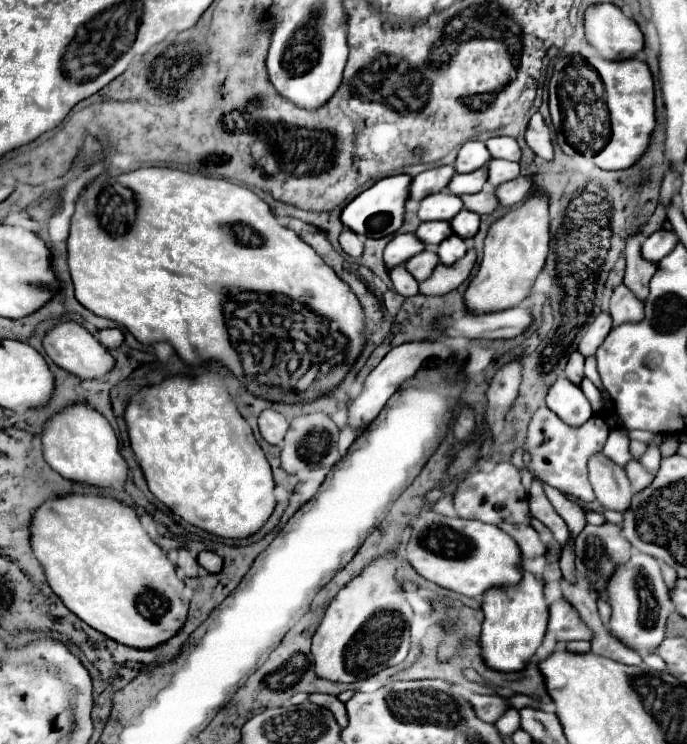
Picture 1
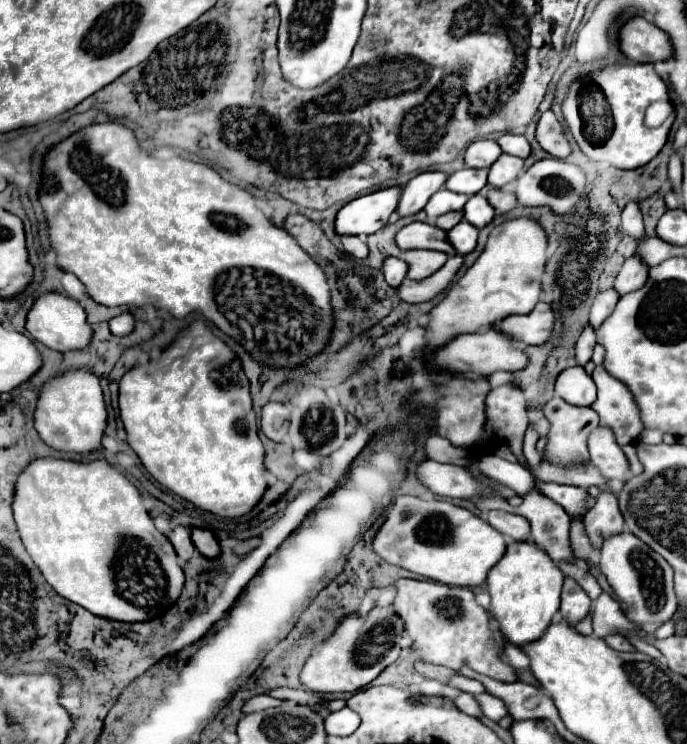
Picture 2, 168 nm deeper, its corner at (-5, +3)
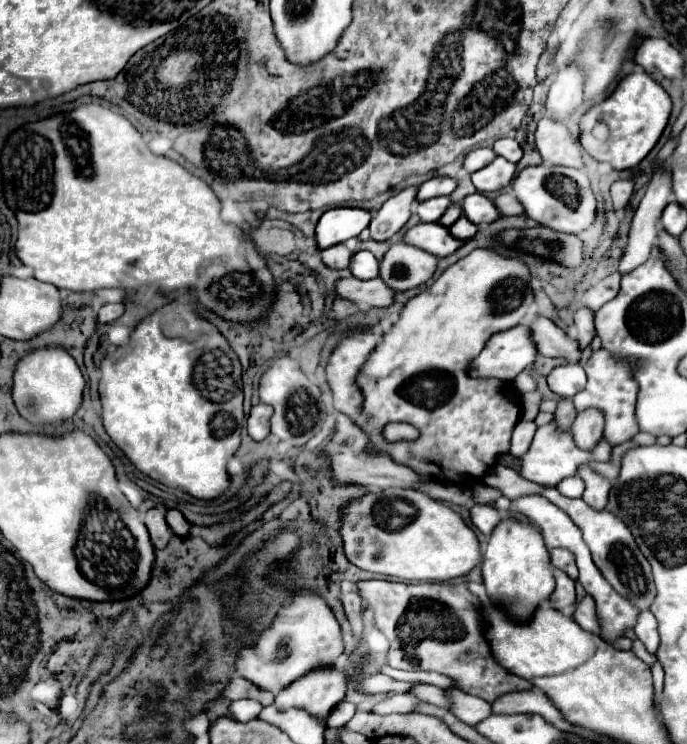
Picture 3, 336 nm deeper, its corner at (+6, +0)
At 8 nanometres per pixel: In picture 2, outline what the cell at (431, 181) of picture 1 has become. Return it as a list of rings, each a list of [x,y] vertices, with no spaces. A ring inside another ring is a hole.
[[[421,172],[415,178],[411,178],[401,194],[397,212],[399,216],[411,216],[419,210],[425,208],[425,204],[429,202],[429,198],[445,186],[445,180],[449,176],[443,172]]]

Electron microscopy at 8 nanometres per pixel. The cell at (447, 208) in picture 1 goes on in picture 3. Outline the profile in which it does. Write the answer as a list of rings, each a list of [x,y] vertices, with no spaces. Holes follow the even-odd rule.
[[[434,197],[434,199],[428,199],[428,201],[422,201],[416,205],[416,213],[420,215],[422,221],[430,221],[430,223],[436,223],[444,211],[448,209],[450,205],[450,197]]]

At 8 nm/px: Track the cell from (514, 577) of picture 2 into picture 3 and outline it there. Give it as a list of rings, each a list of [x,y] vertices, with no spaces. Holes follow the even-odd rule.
[[[504,515],[502,521],[494,527],[482,563],[484,587],[494,603],[504,603],[504,609],[516,619],[528,619],[534,609],[548,599],[554,589],[554,575],[550,565],[550,553],[544,543],[540,529],[532,523],[522,523],[514,517]]]

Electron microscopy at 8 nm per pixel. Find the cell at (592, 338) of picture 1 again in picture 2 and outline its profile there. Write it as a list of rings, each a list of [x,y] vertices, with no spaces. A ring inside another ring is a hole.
[[[611,288],[611,290],[603,290],[595,296],[593,300],[593,306],[591,306],[591,314],[589,314],[589,324],[591,328],[599,328],[599,324],[603,324],[603,320],[607,316],[611,316],[611,312],[615,310],[615,304],[617,304],[617,292]]]

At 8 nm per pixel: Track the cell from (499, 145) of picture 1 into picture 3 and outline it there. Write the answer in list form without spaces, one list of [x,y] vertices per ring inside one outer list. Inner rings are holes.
[[[514,137],[498,139],[498,141],[494,143],[494,151],[496,151],[500,157],[504,157],[504,159],[508,159],[508,161],[512,161],[512,163],[518,163],[518,161],[522,159],[522,149],[520,149],[520,145],[518,145],[518,141],[516,141]]]

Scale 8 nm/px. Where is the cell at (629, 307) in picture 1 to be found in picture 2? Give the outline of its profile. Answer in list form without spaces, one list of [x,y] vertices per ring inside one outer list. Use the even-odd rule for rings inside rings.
[[[637,256],[627,258],[621,272],[615,278],[615,292],[619,296],[625,296],[627,292],[635,292],[643,288],[643,284],[647,282],[647,272],[649,268],[645,268],[645,264],[639,262]]]

